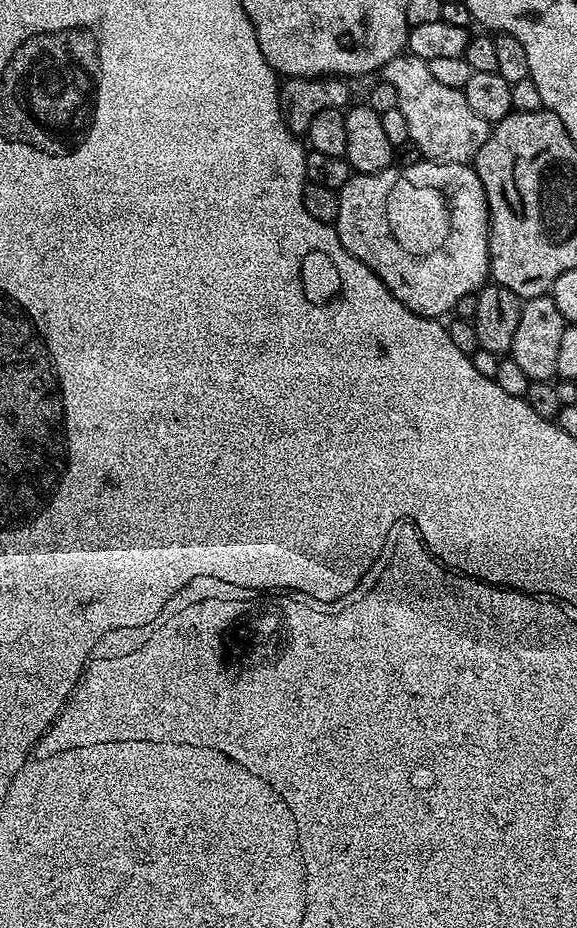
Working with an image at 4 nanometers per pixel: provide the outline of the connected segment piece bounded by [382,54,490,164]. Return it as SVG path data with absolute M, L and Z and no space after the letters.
M411 54L395 56L382 70L382 78L398 90L396 106L402 110L402 114L406 118L406 127L410 130L408 139L418 146L425 161L438 164L468 164L475 161L478 150L482 150L482 142L486 142L490 125L482 118L478 118L478 114L474 114L470 102L466 102L461 89L451 88L444 85L443 82L437 82L434 74L430 74L428 61L419 60L418 57Z

